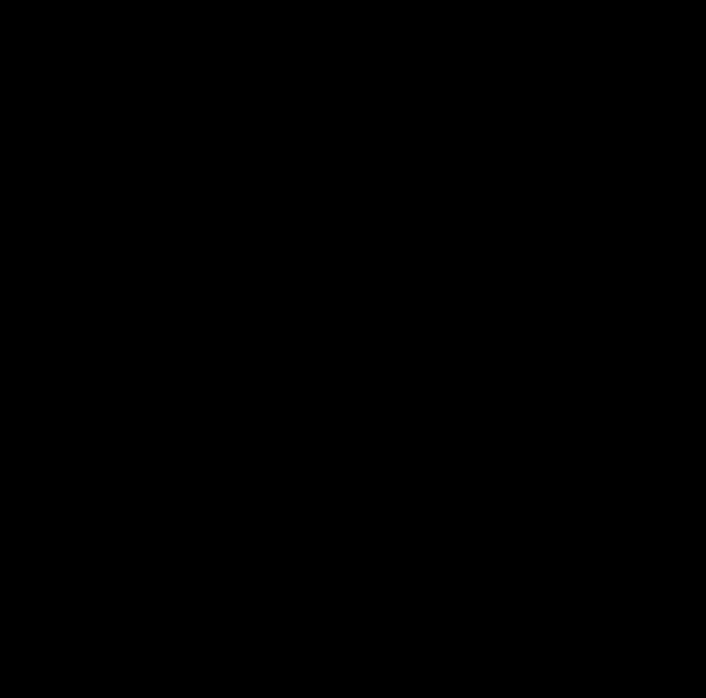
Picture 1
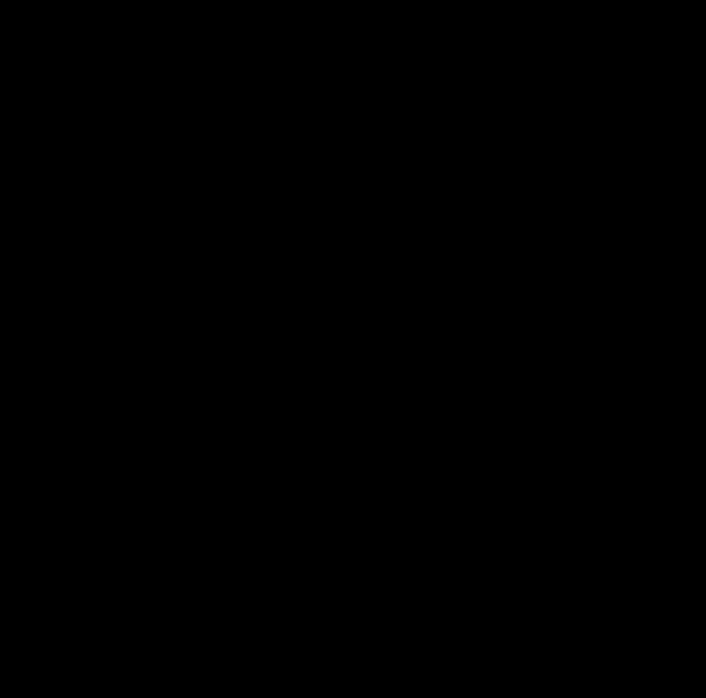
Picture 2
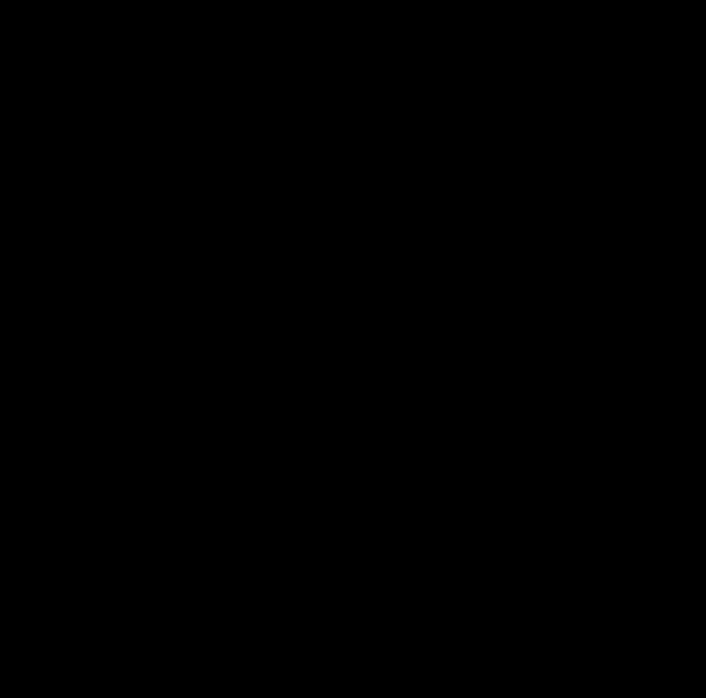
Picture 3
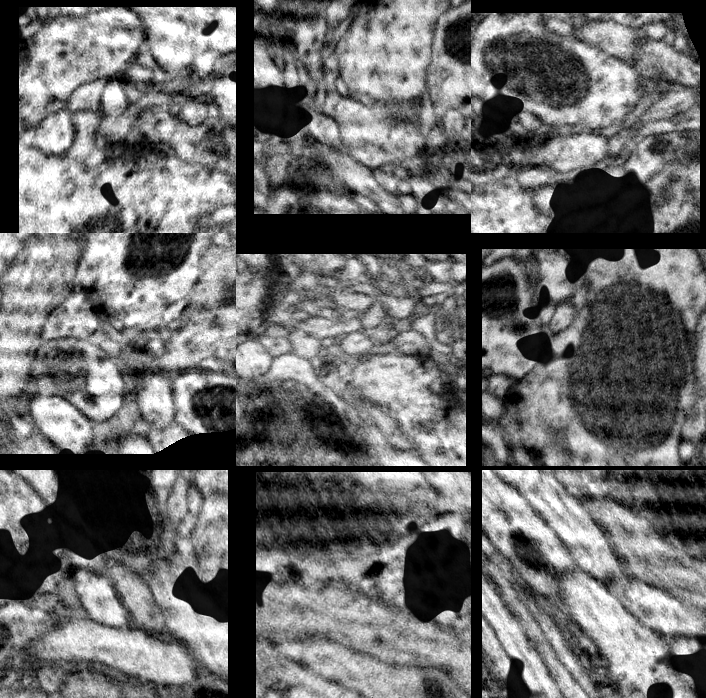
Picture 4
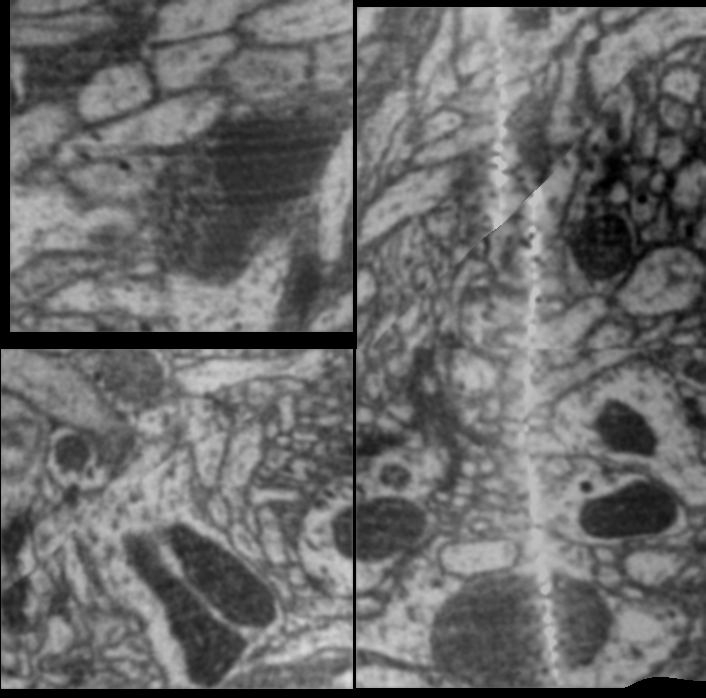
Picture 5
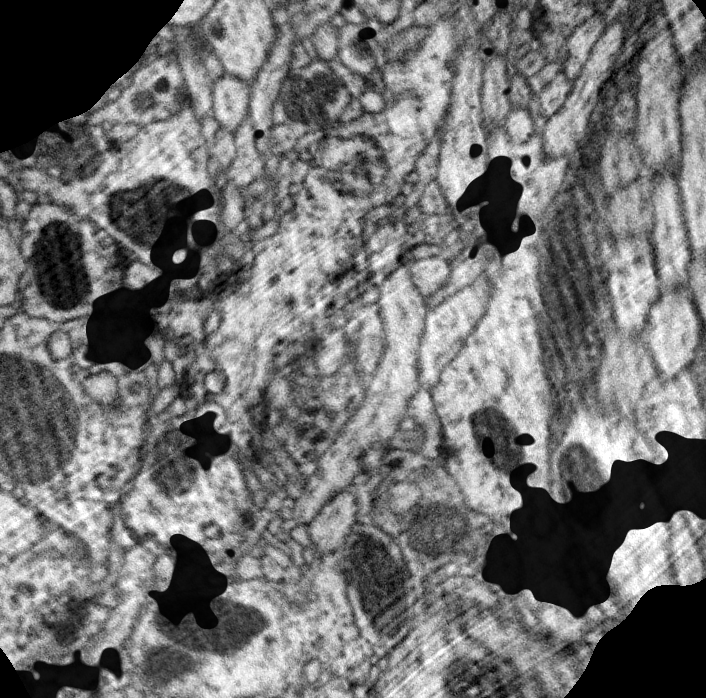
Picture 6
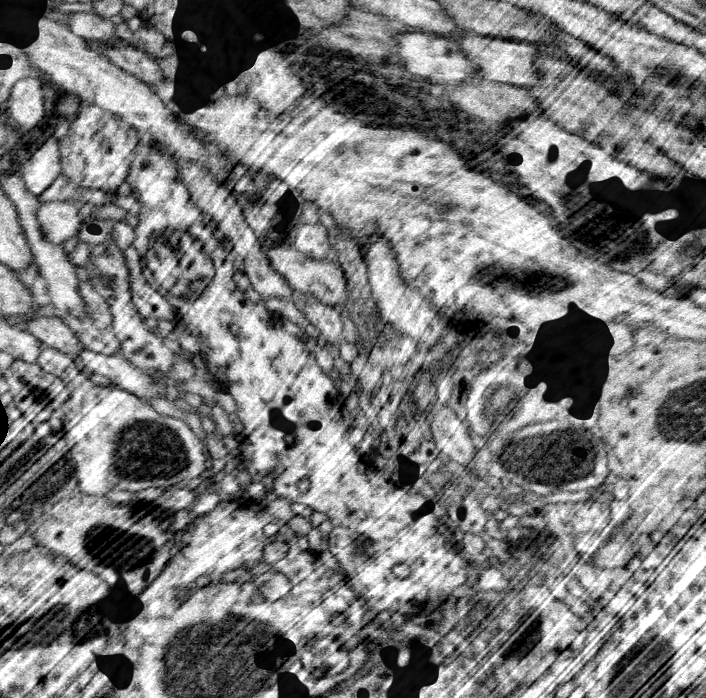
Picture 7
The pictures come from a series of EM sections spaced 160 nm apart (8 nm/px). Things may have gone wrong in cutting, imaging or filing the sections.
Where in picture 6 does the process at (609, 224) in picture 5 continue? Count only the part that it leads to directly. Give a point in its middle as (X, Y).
(313, 95)

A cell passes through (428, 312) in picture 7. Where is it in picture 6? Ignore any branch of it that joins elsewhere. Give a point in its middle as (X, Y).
(446, 325)

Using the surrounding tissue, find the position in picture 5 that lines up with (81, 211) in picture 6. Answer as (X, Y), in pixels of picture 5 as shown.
(660, 468)

